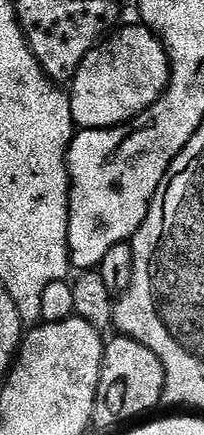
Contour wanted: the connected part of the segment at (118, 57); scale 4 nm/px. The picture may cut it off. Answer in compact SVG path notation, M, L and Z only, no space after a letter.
M138 22L131 28L119 27L80 62L68 88L72 118L82 130L116 128L155 104L169 84L170 59L161 39Z

